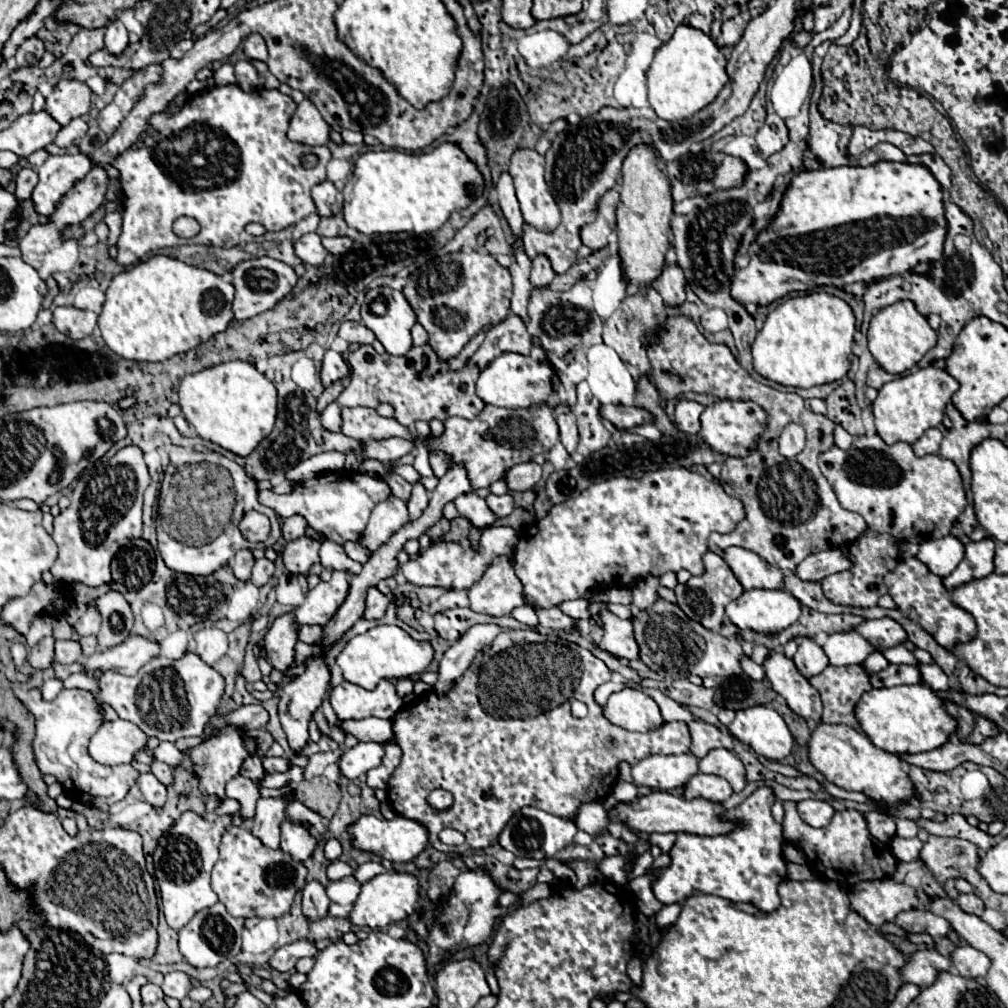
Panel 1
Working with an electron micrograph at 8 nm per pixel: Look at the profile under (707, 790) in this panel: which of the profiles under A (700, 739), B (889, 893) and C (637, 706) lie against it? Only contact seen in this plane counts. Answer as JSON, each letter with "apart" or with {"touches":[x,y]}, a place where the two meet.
{"A":"apart","B":"apart","C":"apart"}

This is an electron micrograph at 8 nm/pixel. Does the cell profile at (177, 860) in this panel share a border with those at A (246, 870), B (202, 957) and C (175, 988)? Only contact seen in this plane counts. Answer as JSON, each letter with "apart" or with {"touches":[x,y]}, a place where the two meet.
{"A":{"touches":[215,863]},"B":{"touches":[196,913]},"C":"apart"}

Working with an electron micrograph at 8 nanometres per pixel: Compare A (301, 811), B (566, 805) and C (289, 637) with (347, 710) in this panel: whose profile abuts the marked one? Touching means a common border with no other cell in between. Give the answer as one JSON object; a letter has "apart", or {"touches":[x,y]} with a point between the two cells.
{"A":"apart","B":{"touches":[397,711]},"C":"apart"}

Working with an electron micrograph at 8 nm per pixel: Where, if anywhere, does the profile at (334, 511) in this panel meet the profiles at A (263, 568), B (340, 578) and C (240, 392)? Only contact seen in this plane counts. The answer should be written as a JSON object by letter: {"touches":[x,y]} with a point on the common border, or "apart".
{"A":"apart","B":"apart","C":"apart"}

